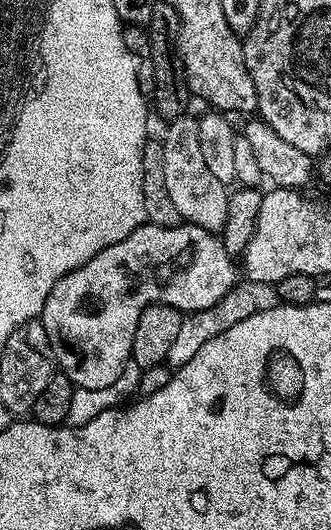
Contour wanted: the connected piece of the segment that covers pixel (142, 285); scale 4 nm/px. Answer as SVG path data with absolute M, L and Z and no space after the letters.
M142 223L137 229L132 230L130 235L117 239L113 245L101 247L98 255L94 255L94 259L90 259L85 265L79 265L74 271L70 271L62 279L58 279L54 291L50 291L50 295L44 304L42 320L46 327L46 335L50 339L52 355L59 372L67 375L75 388L102 389L110 386L130 363L132 344L134 343L134 327L138 327L138 315L142 315L142 311L147 305L169 305L170 307L179 309L185 315L197 313L206 307L214 307L214 303L222 300L238 284L236 265L232 261L235 261L233 254L225 251L223 240L217 234L206 231L197 225L187 223L181 223L179 225Z

